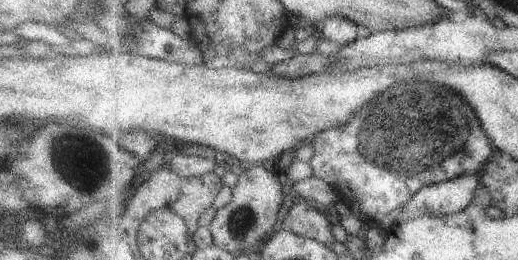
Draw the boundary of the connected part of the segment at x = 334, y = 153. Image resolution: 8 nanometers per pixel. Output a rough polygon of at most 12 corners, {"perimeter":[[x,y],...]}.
{"perimeter":[[404,84],[316,136],[372,222],[496,151],[448,86]]}

